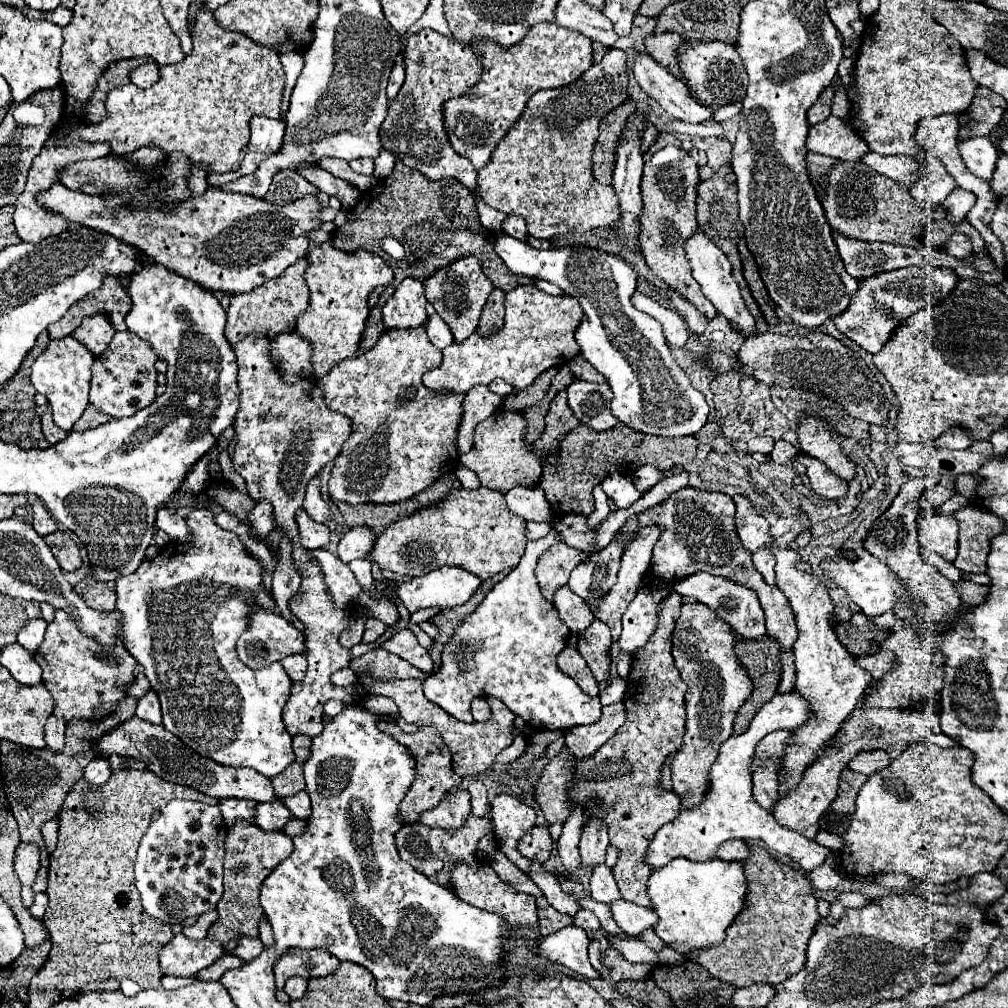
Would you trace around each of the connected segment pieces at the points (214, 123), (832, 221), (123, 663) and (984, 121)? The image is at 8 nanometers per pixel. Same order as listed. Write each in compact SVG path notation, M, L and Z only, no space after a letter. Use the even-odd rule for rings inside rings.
M203 5L199 9L195 27L191 31L193 37L193 53L187 55L177 65L165 65L161 67L161 79L149 87L139 89L133 83L127 83L123 87L111 89L105 99L107 117L97 125L81 125L73 127L69 133L63 127L63 123L57 125L51 139L55 139L55 145L61 143L109 143L111 153L129 153L133 149L139 149L143 145L159 145L163 151L181 151L191 161L195 161L201 167L207 167L211 173L227 173L237 163L241 155L241 147L249 141L249 119L253 115L265 115L271 119L281 117L281 99L285 89L285 73L281 67L281 61L273 49L265 49L261 45L253 45L251 39L247 39L241 33L223 31L213 21L213 13L207 11Z
M839 161L831 173L827 183L827 195L821 201L825 217L833 231L839 231L845 237L861 239L861 241L885 241L893 245L931 245L937 249L943 249L949 235L959 231L965 233L971 239L973 252L983 253L985 243L983 237L967 223L949 225L945 221L943 209L935 209L933 213L925 213L915 207L913 197L909 195L909 189L897 185L893 179L879 175L877 171L871 171L865 163L851 163L851 161Z
M57 611L53 623L45 631L45 641L33 655L43 669L43 685L55 699L53 715L57 719L73 721L103 721L109 717L117 703L123 701L125 685L133 681L137 661L123 645L99 645L93 637L85 635L65 611Z
M979 87L969 109L959 117L959 137L987 137L1001 121L1007 103L987 87Z

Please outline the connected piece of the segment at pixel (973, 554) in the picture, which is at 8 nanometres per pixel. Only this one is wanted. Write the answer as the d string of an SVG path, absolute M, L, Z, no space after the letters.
M977 505L953 513L959 523L959 553L953 565L963 573L985 573L991 539L1005 531L1005 521Z

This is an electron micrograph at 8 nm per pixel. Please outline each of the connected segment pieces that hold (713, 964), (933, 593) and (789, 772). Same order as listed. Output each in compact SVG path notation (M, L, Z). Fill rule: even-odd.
M751 845L751 855L745 861L749 893L743 913L727 929L723 945L693 951L691 959L703 965L713 977L737 987L755 983L779 985L805 965L807 941L819 921L817 899L813 897L809 879L791 861L777 857L761 845Z
M929 475L929 477L915 477L915 479L905 481L901 485L901 491L893 499L891 507L877 519L877 523L871 529L871 533L863 541L865 549L871 555L875 555L891 571L895 571L897 579L903 583L903 587L907 589L911 601L915 603L915 609L897 603L893 607L895 619L901 621L905 627L923 627L923 629L929 629L933 633L941 631L947 623L955 621L959 617L959 609L961 609L961 597L959 597L955 585L951 581L947 581L935 567L927 565L921 559L921 555L919 555L917 523L915 523L915 517L919 513L919 497L921 497L921 493L927 487L935 485L937 481L939 479L933 477L933 475Z
M733 497L737 505L735 513L735 527L737 535L745 549L757 551L757 549L769 549L775 555L775 573L777 573L777 587L785 593L785 597L791 603L791 609L797 619L799 627L799 639L793 647L795 651L795 667L797 667L797 681L795 691L807 699L809 703L809 721L807 725L799 725L795 731L791 731L793 745L789 745L789 753L785 753L785 769L779 773L779 799L785 797L791 789L795 789L801 783L801 777L805 769L815 761L817 749L829 741L841 721L857 707L865 687L871 683L871 675L861 669L855 663L855 657L847 653L847 649L837 641L837 635L831 627L831 615L833 615L833 601L829 597L829 589L825 579L817 577L815 573L801 571L797 567L799 563L799 551L793 547L779 547L775 539L769 533L769 523L761 513L753 509L753 505L747 501L747 497Z

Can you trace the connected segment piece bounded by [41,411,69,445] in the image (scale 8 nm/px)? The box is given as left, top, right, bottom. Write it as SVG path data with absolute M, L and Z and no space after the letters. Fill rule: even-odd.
M47 411L47 413L41 417L41 421L43 421L43 435L45 435L45 439L47 439L51 445L63 441L63 439L69 435L67 431L59 429L59 427L53 423L53 419L51 419L51 411Z

